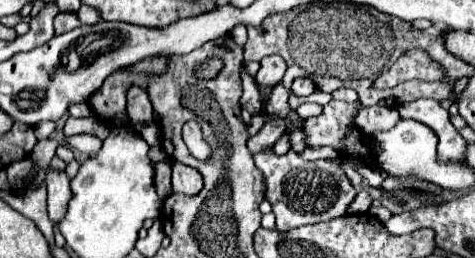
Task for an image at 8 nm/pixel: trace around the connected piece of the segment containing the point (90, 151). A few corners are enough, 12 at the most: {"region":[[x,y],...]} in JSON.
{"region":[[96,135],[66,137],[72,149],[96,155],[102,141]]}

